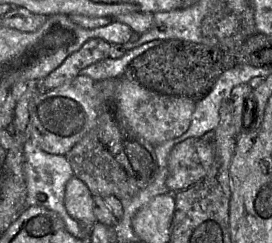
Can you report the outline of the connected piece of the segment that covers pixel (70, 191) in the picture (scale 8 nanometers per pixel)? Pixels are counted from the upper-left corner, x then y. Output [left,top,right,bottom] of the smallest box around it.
[65,176,97,226]

